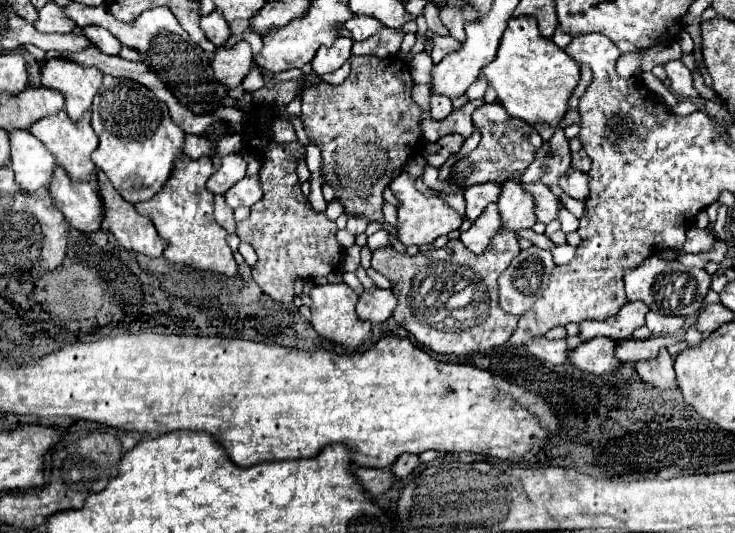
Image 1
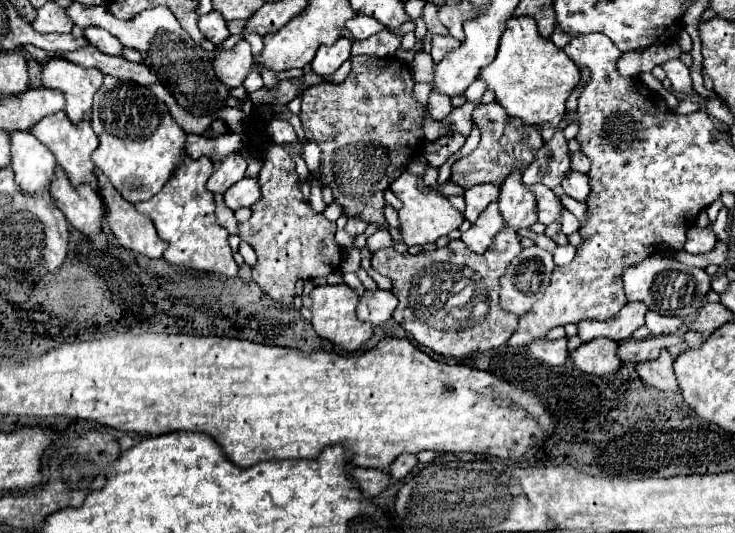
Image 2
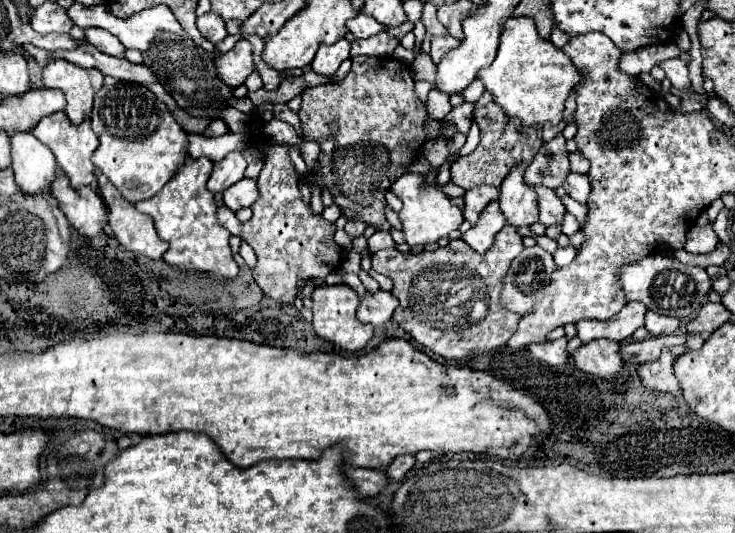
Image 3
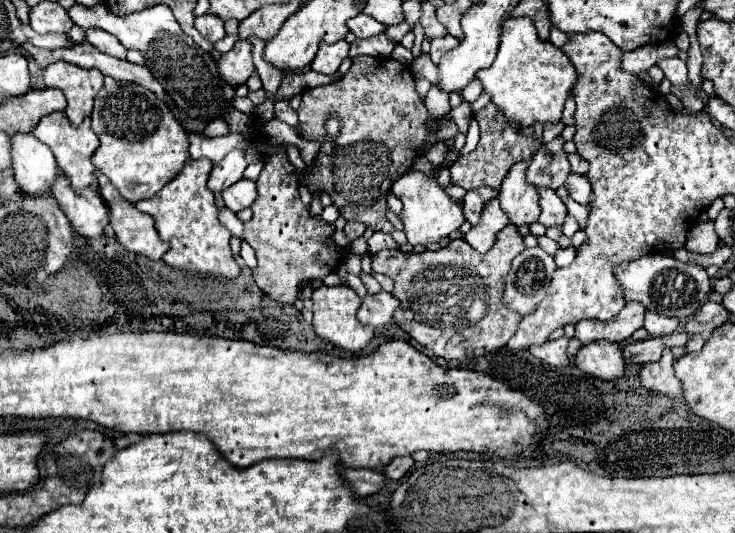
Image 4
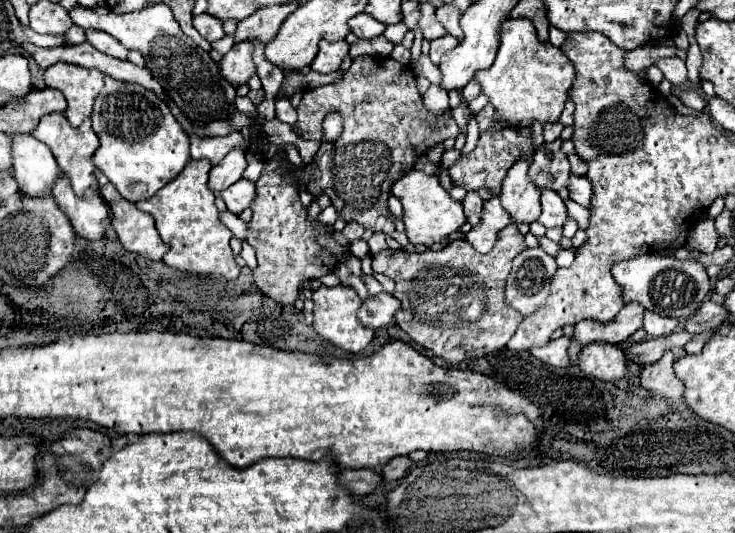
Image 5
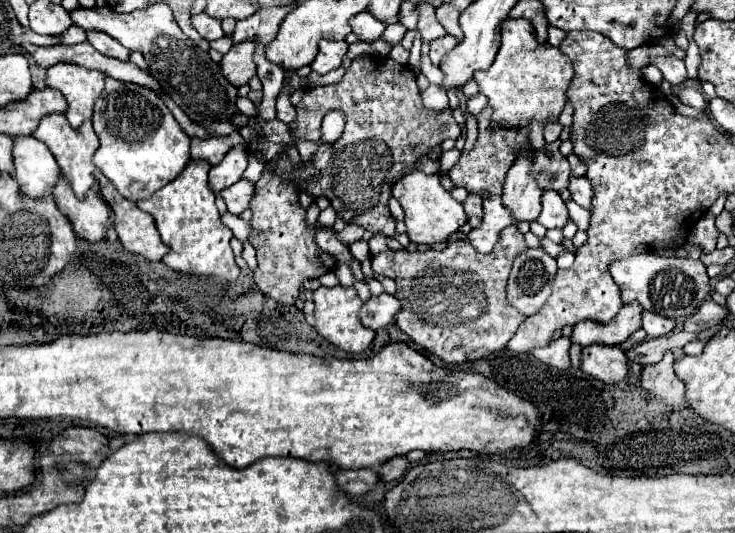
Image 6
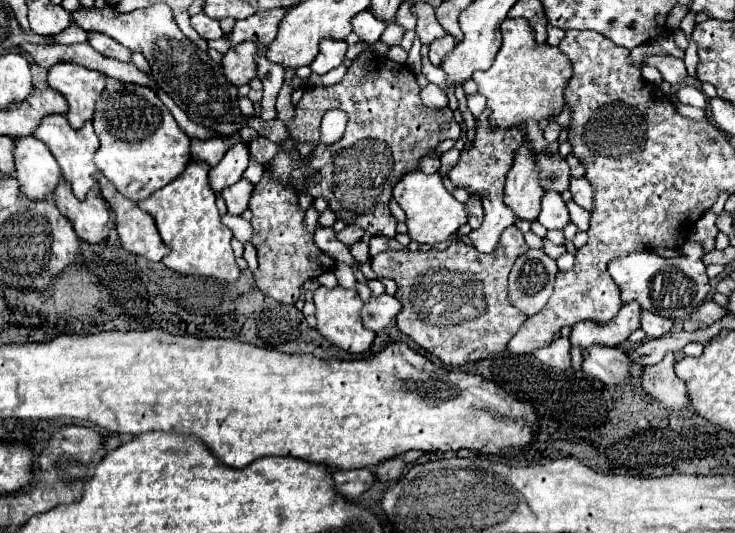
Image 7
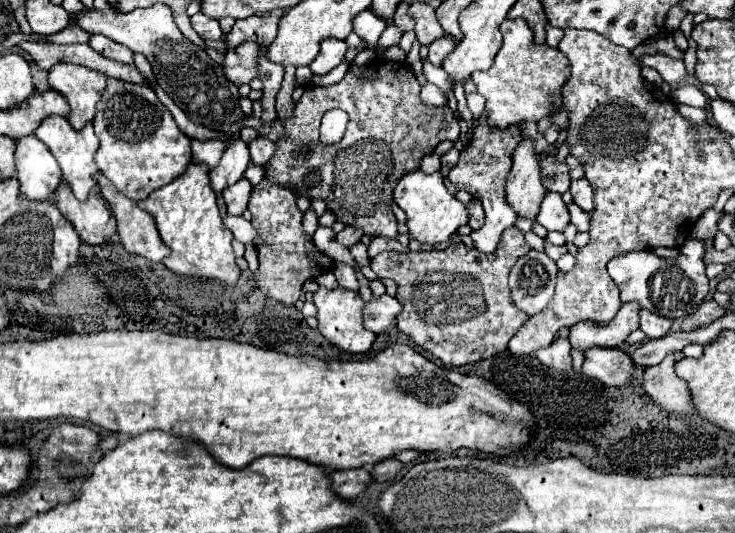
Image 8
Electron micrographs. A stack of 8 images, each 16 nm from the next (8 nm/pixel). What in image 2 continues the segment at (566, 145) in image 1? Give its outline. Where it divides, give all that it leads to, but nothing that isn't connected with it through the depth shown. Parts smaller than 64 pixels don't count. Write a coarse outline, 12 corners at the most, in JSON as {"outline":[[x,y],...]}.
{"outline":[[564,132],[536,152],[524,184],[558,186],[570,170]]}

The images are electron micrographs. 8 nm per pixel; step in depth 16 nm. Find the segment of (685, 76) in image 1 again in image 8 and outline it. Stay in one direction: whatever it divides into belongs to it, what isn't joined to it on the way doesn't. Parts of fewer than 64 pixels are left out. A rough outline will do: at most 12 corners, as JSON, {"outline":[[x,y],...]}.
{"outline":[[644,56],[668,84],[686,76],[684,62],[670,56]]}

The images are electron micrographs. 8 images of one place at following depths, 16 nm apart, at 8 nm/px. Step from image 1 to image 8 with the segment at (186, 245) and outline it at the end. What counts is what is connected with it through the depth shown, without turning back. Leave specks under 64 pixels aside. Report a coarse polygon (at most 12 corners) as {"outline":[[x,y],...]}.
{"outline":[[206,164],[138,206],[172,272],[236,284],[240,268]]}

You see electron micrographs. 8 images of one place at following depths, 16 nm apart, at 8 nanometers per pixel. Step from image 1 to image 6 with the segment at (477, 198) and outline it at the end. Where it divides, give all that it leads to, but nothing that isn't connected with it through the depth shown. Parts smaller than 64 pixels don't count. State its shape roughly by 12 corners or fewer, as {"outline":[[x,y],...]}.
{"outline":[[470,192],[464,212],[472,228],[480,226],[488,192]]}

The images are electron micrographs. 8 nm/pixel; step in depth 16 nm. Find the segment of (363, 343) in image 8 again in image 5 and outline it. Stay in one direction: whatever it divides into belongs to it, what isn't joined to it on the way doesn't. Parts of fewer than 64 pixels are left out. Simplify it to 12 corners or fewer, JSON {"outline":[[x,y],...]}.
{"outline":[[350,286],[312,294],[314,330],[346,352],[362,352],[374,330],[356,312]]}

